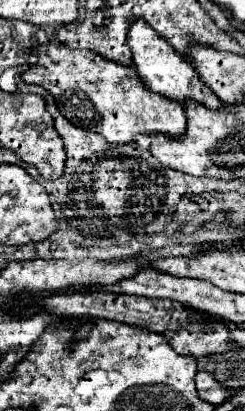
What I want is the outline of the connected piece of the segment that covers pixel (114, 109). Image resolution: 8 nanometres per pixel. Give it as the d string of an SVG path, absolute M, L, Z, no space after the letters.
M51 39L49 43L45 43L37 49L37 59L21 75L21 79L27 83L35 83L35 85L45 87L53 95L61 115L67 121L71 121L75 127L101 133L111 143L129 143L139 133L143 133L143 135L165 133L165 135L177 137L177 135L183 135L183 131L185 131L187 119L185 119L185 109L181 103L175 103L173 99L165 99L163 95L155 95L153 91L149 91L133 67L109 61L109 59L101 57L99 53L89 51L89 49L69 49L67 45Z

